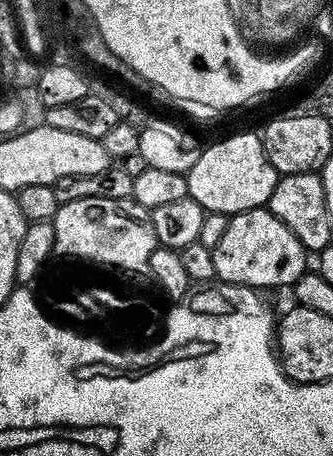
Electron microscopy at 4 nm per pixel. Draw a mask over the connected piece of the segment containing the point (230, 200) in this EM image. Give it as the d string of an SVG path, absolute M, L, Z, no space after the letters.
M258 131L239 132L209 145L196 155L185 175L187 194L201 205L204 212L223 212L229 218L236 212L264 207L280 177L265 154L263 138Z

